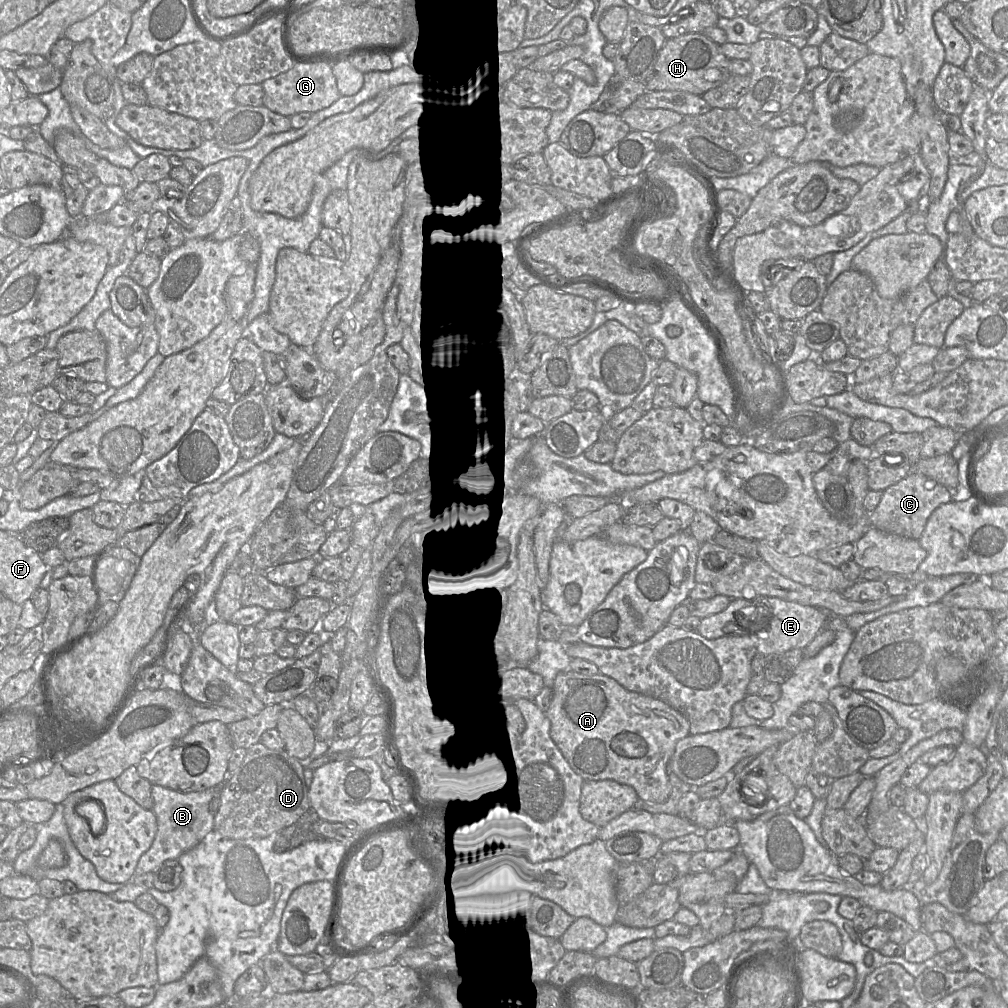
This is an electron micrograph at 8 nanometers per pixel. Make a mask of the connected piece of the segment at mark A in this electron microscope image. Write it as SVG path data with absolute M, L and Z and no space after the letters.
M571 669L562 671L556 676L551 688L553 690L553 699L546 713L550 721L550 735L574 772L585 781L614 780L620 784L631 786L637 792L639 799L646 802L663 803L669 798L671 784L667 774L667 765L674 753L677 742L690 735L690 723L683 714L661 700L627 690L614 679L601 673L599 675L584 675Z

